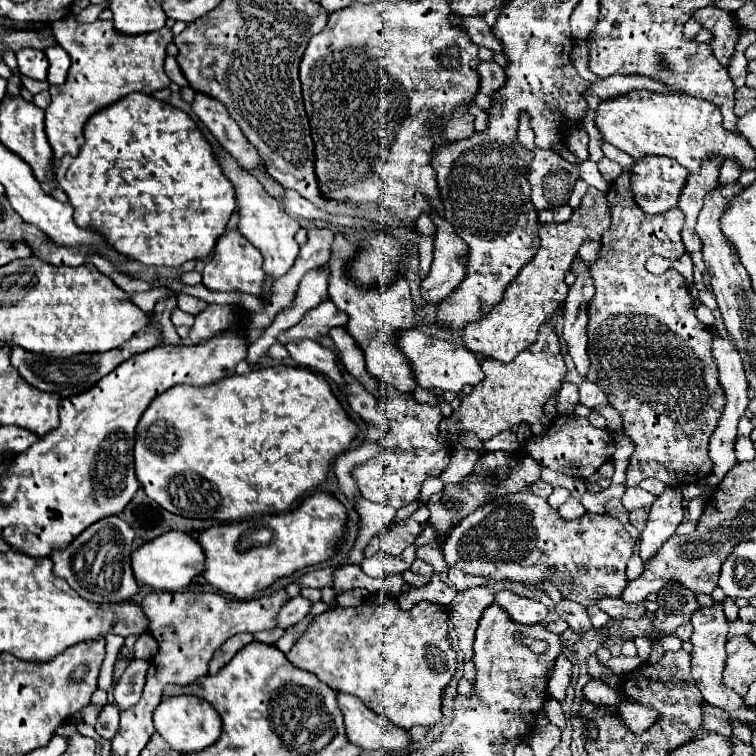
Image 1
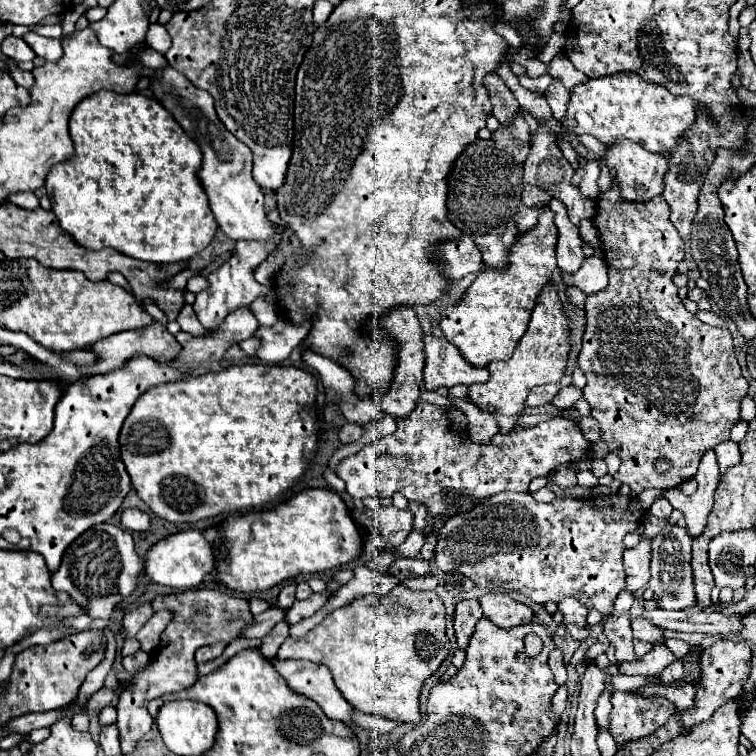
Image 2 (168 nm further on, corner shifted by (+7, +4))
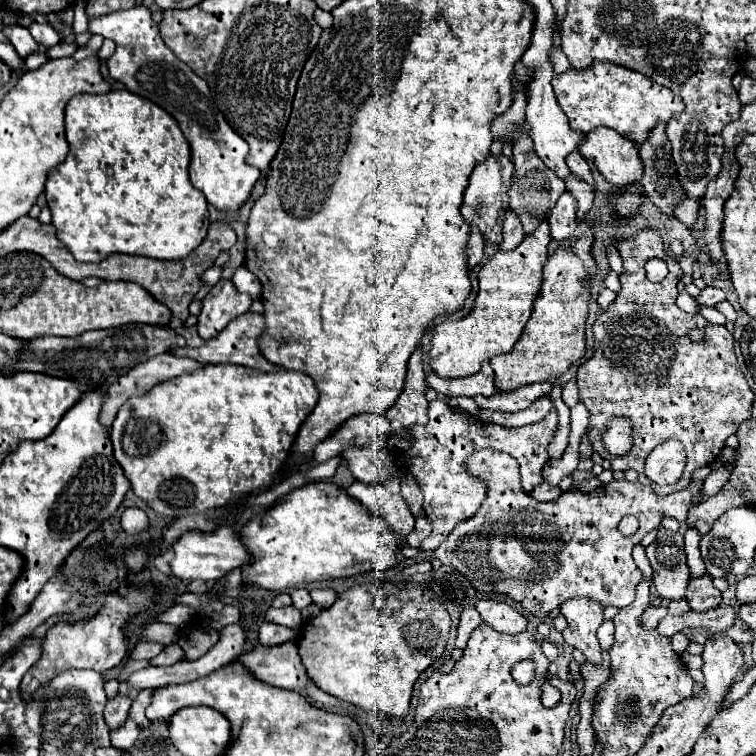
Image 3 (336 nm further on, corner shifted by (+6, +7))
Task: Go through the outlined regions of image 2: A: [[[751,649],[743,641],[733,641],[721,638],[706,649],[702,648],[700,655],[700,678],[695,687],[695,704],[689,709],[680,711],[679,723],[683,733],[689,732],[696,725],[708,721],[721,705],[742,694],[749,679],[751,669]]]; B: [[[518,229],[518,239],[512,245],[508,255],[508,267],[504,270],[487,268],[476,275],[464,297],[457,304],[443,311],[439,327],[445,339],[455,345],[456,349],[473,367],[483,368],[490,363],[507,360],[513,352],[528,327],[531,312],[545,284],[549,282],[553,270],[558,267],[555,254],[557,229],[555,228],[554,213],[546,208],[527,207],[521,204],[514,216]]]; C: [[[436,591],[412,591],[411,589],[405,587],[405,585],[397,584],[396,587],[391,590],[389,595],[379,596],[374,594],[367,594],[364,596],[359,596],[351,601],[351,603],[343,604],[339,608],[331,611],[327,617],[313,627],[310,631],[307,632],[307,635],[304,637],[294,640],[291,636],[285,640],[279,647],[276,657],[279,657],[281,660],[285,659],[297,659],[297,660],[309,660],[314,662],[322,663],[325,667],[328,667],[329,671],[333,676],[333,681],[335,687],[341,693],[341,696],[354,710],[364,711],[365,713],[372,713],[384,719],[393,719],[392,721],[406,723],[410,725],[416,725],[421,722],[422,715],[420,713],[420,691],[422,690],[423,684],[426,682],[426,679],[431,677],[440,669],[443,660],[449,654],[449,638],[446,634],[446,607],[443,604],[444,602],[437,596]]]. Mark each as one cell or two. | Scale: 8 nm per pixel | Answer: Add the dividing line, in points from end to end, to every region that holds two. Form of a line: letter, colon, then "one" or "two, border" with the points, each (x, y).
A: one
B: two, border (544, 208), (539, 213), (536, 222), (518, 236)
C: one

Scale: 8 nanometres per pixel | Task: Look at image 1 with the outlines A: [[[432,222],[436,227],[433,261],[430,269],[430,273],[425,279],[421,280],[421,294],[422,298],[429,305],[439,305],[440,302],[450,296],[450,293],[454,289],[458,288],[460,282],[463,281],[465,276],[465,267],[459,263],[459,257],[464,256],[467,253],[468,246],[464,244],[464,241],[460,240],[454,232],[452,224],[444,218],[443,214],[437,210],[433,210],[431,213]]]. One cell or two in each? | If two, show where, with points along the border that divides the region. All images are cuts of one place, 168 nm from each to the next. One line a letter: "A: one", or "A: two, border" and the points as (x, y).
A: one

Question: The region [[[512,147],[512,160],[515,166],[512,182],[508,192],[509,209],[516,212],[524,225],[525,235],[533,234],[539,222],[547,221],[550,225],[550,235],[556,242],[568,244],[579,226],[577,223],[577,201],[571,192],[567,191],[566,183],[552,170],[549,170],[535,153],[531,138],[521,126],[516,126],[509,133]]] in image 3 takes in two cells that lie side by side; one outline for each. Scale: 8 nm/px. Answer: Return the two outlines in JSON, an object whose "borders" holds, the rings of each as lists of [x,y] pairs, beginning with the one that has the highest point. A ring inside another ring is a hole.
{"borders":[[[[516,126],[509,133],[512,147],[512,160],[515,166],[512,173],[512,182],[508,192],[509,209],[516,212],[524,225],[525,235],[533,234],[539,222],[547,221],[547,216],[554,208],[558,197],[567,191],[566,183],[552,170],[549,170],[535,153],[531,138],[521,126]]],[[[564,191],[558,197],[556,205],[547,216],[550,225],[550,235],[556,242],[568,244],[579,226],[577,223],[577,201],[569,191]]]]}

